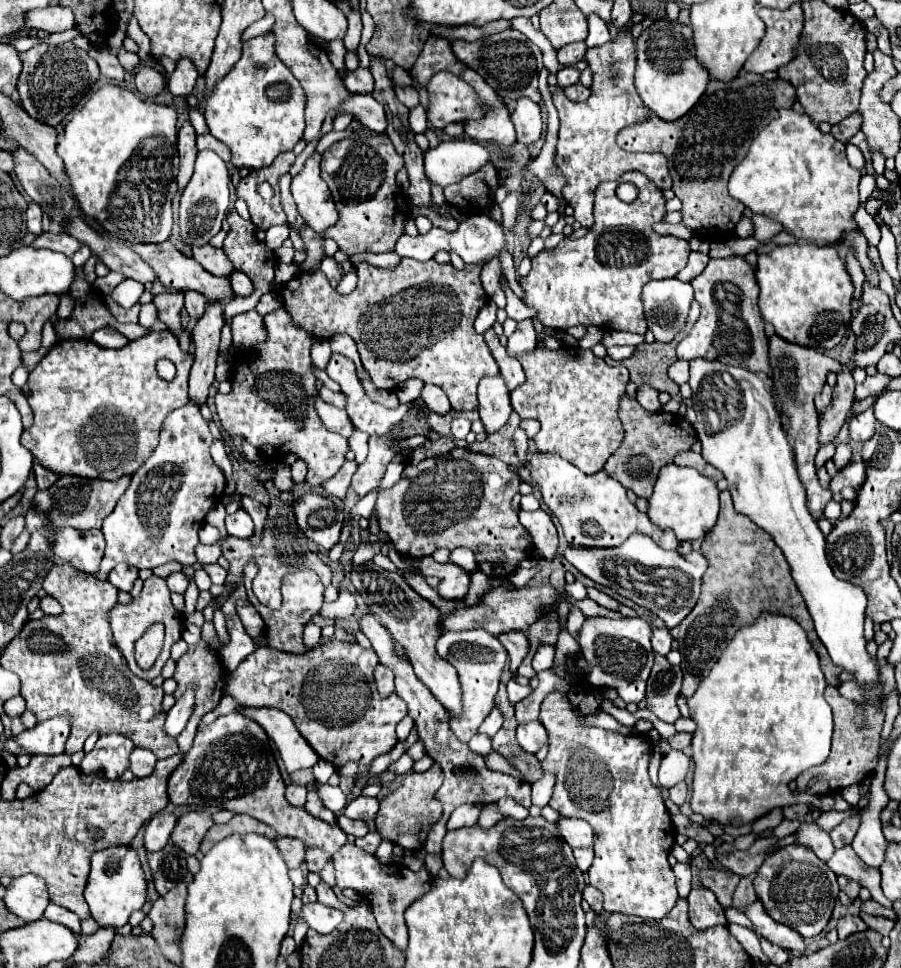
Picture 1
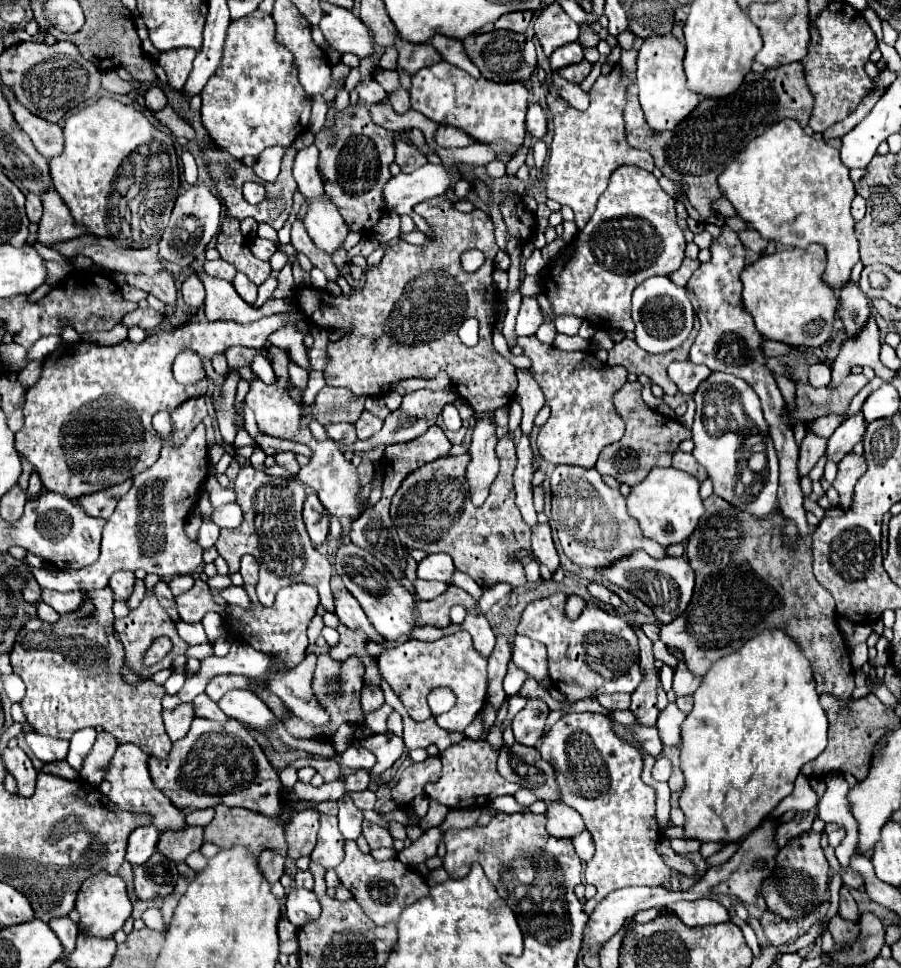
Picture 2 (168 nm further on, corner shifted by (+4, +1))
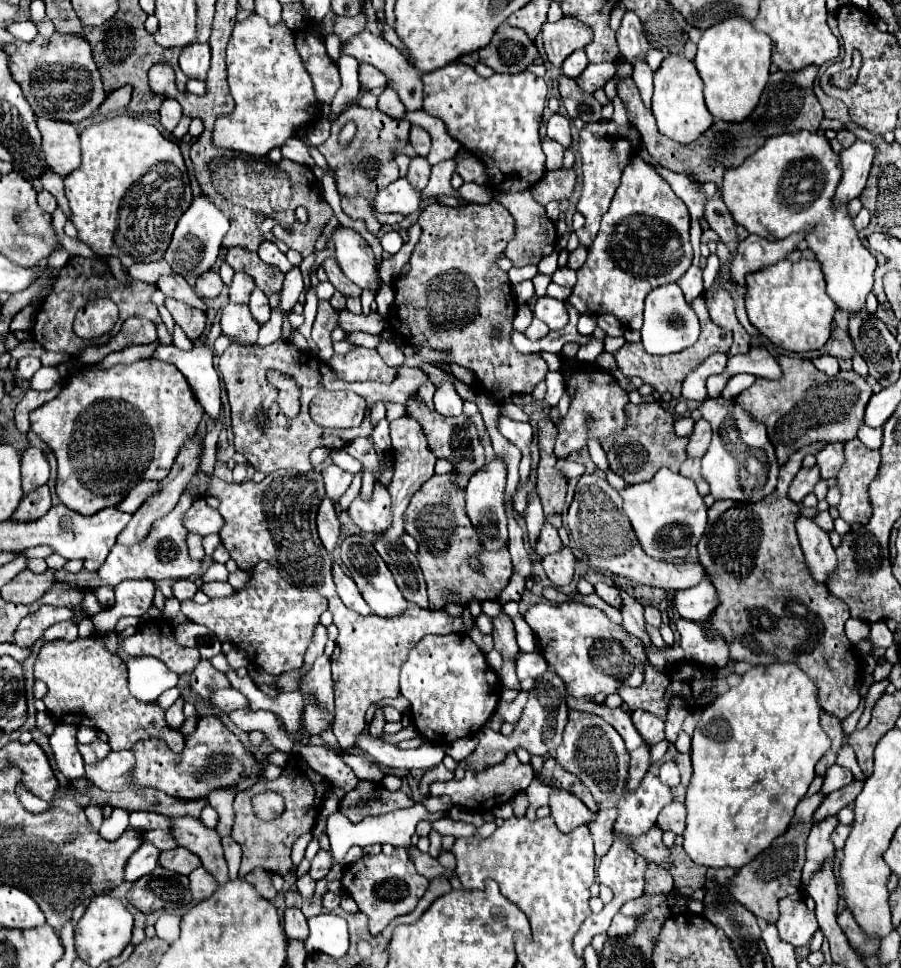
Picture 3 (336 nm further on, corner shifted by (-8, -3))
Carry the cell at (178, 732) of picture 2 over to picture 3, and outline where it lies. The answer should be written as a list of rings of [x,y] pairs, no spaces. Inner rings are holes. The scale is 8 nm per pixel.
[[[180,697],[169,707],[169,711],[165,713],[165,715],[167,715],[167,725],[169,725],[171,729],[179,729],[179,727],[183,725],[183,721],[185,721],[183,712],[184,703],[184,698]]]

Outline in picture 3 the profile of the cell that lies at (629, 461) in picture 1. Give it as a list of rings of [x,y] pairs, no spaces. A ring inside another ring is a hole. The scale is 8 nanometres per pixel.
[[[657,401],[653,403],[641,403],[625,405],[625,415],[627,415],[627,425],[623,433],[605,437],[601,439],[601,447],[607,455],[609,467],[625,479],[625,483],[641,483],[641,481],[651,481],[653,475],[661,467],[669,467],[671,471],[679,471],[681,463],[687,459],[685,447],[687,447],[687,437],[677,437],[673,429],[673,415],[665,411]]]

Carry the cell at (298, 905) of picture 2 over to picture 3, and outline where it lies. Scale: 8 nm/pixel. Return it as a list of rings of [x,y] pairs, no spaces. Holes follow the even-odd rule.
[[[305,873],[305,875],[297,877],[297,889],[299,889],[299,893],[301,893],[301,897],[303,897],[303,899],[311,897],[311,893],[313,893],[313,889],[315,889],[315,881],[311,879],[311,875],[309,875],[309,873]]]

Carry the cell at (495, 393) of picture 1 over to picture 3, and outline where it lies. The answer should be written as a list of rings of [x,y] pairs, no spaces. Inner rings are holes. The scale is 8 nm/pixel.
[[[495,459],[493,463],[485,465],[479,473],[475,473],[465,489],[465,509],[467,517],[471,519],[471,525],[475,527],[479,541],[485,549],[489,551],[499,551],[509,545],[507,537],[507,511],[505,511],[505,501],[503,501],[503,491],[505,491],[505,479],[507,479],[507,465],[503,459]]]

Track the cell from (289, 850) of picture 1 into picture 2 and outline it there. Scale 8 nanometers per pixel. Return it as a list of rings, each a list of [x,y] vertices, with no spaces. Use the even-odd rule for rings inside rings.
[[[265,849],[261,855],[259,855],[259,865],[267,877],[267,881],[279,881],[281,875],[285,873],[285,857],[279,855],[277,851],[273,849]]]

